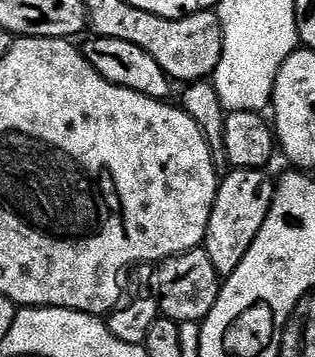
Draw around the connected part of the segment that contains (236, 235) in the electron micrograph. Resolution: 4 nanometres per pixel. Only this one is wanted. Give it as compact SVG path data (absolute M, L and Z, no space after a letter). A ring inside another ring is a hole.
M236 168L228 171L219 181L219 193L209 222L205 250L220 277L231 276L233 270L241 266L245 254L253 246L261 228L265 226L277 187L276 181L270 180L267 174L261 168Z

